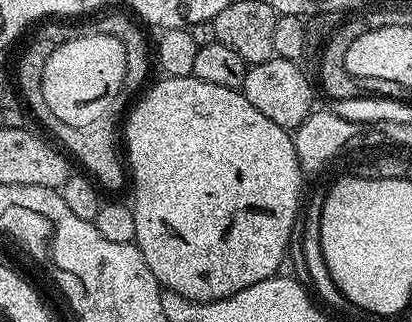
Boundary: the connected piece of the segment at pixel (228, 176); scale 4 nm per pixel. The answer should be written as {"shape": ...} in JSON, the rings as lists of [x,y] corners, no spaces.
{"shape":[[[193,76],[189,78],[168,78],[163,77],[162,82],[158,82],[138,103],[134,106],[134,111],[130,114],[130,119],[126,122],[126,130],[124,126],[124,154],[130,157],[130,166],[128,162],[128,170],[132,175],[132,186],[134,182],[134,202],[132,201],[132,209],[134,212],[134,219],[136,220],[136,236],[134,242],[138,247],[138,251],[144,256],[144,260],[148,264],[148,268],[152,272],[152,276],[159,284],[159,287],[165,288],[171,294],[179,294],[184,296],[188,300],[193,302],[215,302],[221,298],[227,298],[232,296],[236,292],[240,292],[244,288],[248,288],[252,284],[260,284],[260,280],[268,280],[275,277],[279,273],[278,270],[282,266],[282,261],[286,258],[286,249],[290,246],[290,237],[295,237],[296,223],[300,218],[300,207],[304,202],[304,190],[302,194],[302,177],[304,177],[304,171],[302,165],[298,163],[298,157],[296,156],[296,150],[294,148],[294,139],[291,131],[285,130],[280,124],[276,124],[272,120],[268,120],[268,116],[264,116],[264,112],[260,112],[260,108],[252,108],[252,104],[246,99],[245,94],[241,90],[233,90],[232,88],[220,88],[220,84],[208,84],[204,80],[195,78]]]}

